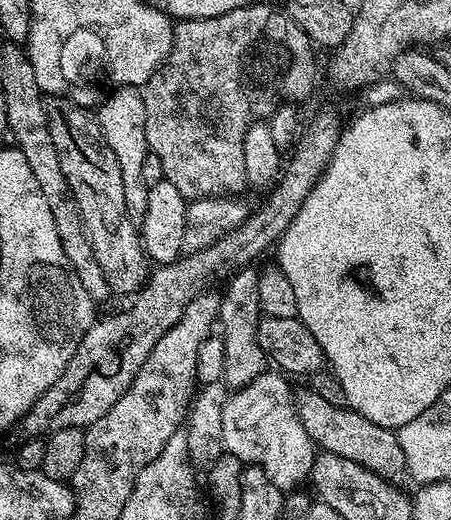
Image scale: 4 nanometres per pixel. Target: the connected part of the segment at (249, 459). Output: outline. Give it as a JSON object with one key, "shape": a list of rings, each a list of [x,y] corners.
{"shape":[[[271,370],[254,376],[245,387],[233,390],[224,399],[221,441],[225,452],[240,459],[244,465],[261,467],[280,491],[291,493],[303,479],[305,482],[311,476],[317,452],[312,438],[306,429],[302,429],[294,390],[287,383],[289,380],[279,370]]]}

